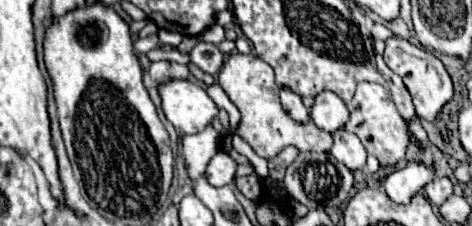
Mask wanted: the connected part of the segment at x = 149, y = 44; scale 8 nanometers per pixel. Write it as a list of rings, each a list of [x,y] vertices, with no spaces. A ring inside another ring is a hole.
[[[153,33],[153,35],[149,35],[149,37],[139,37],[139,39],[135,41],[135,49],[137,49],[139,53],[149,53],[149,51],[155,49],[157,45],[159,45],[157,33]]]

